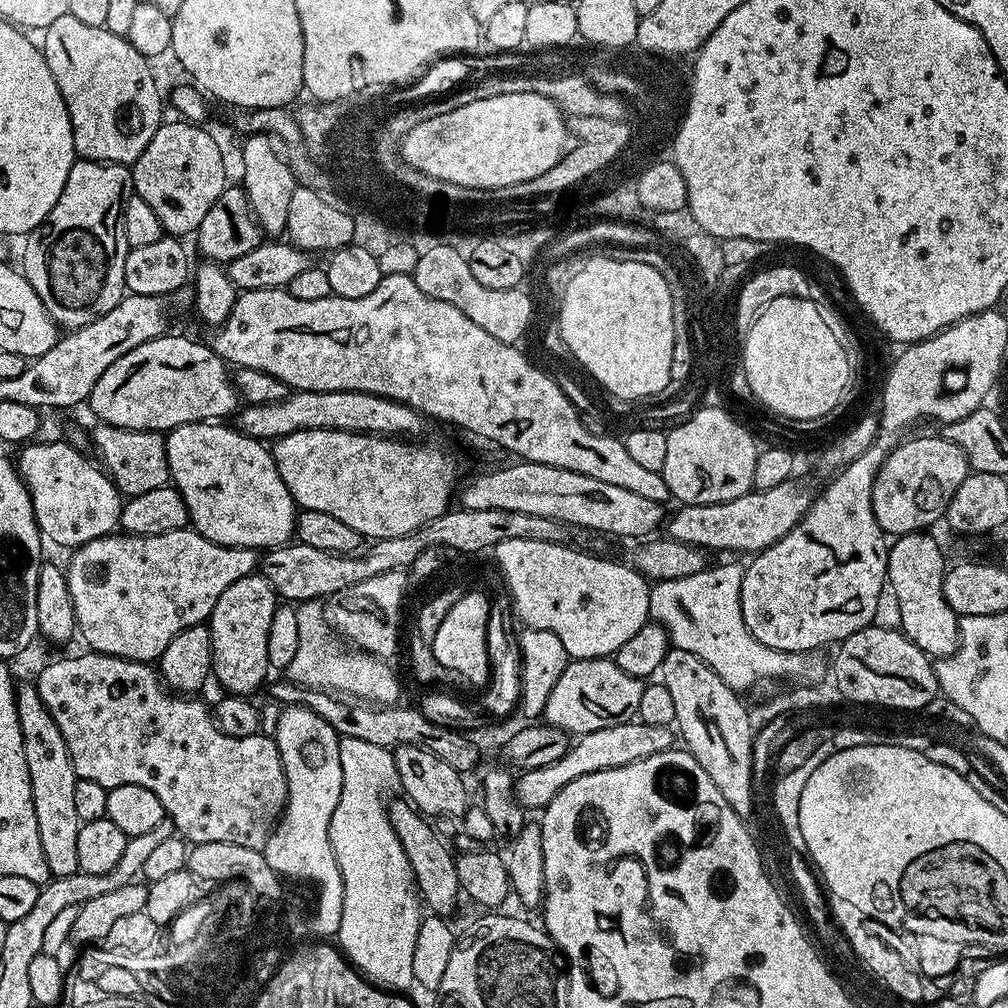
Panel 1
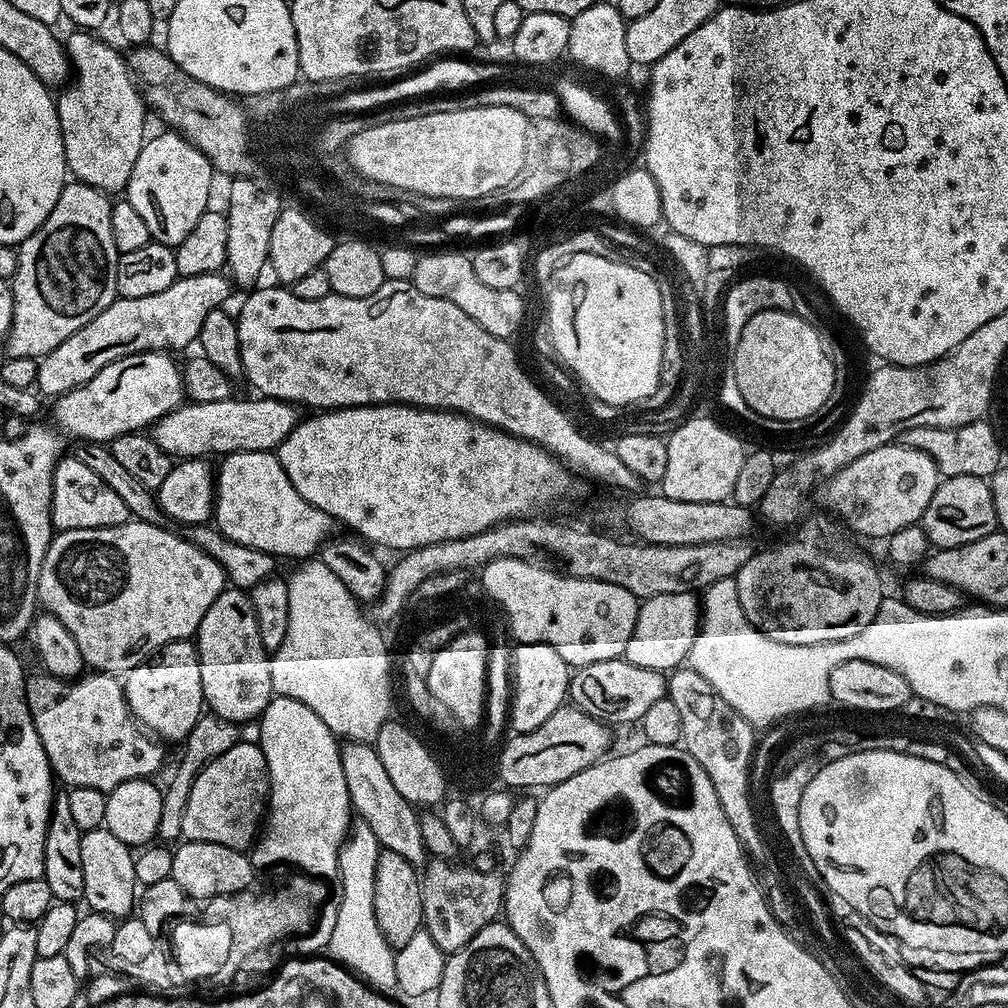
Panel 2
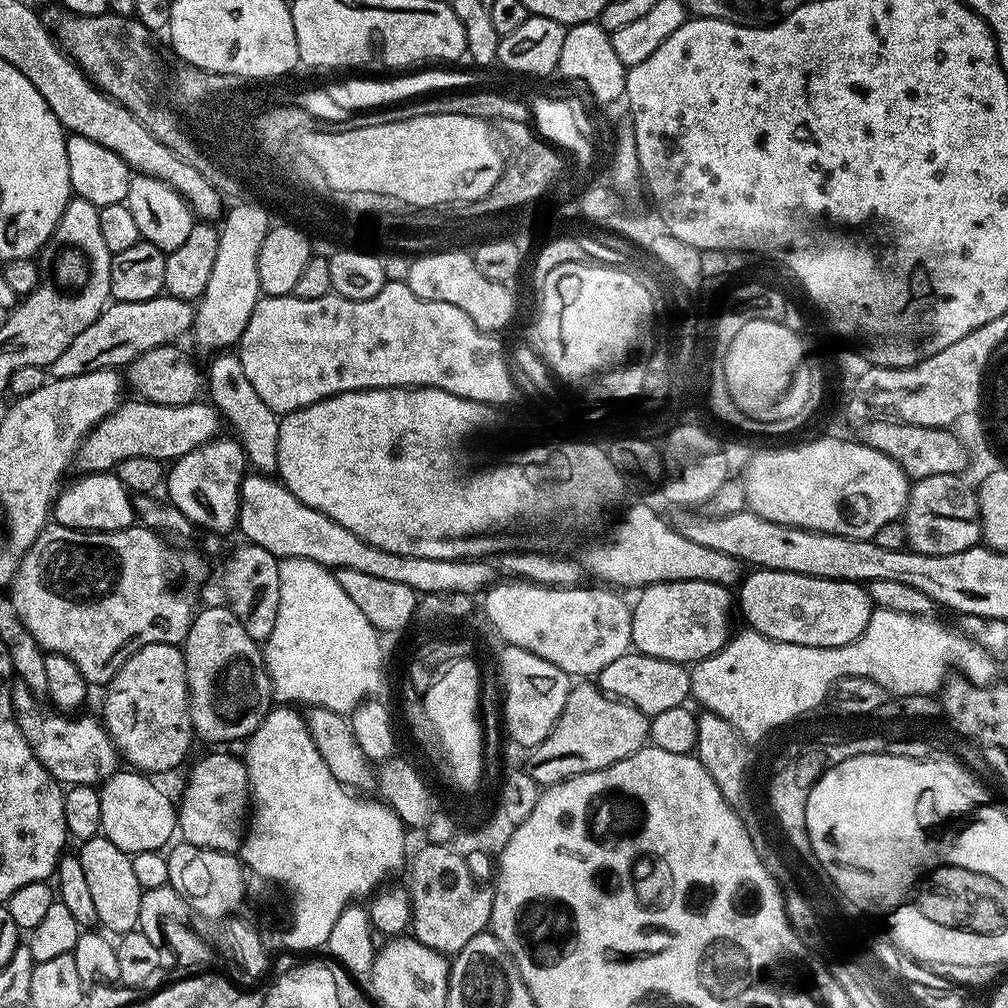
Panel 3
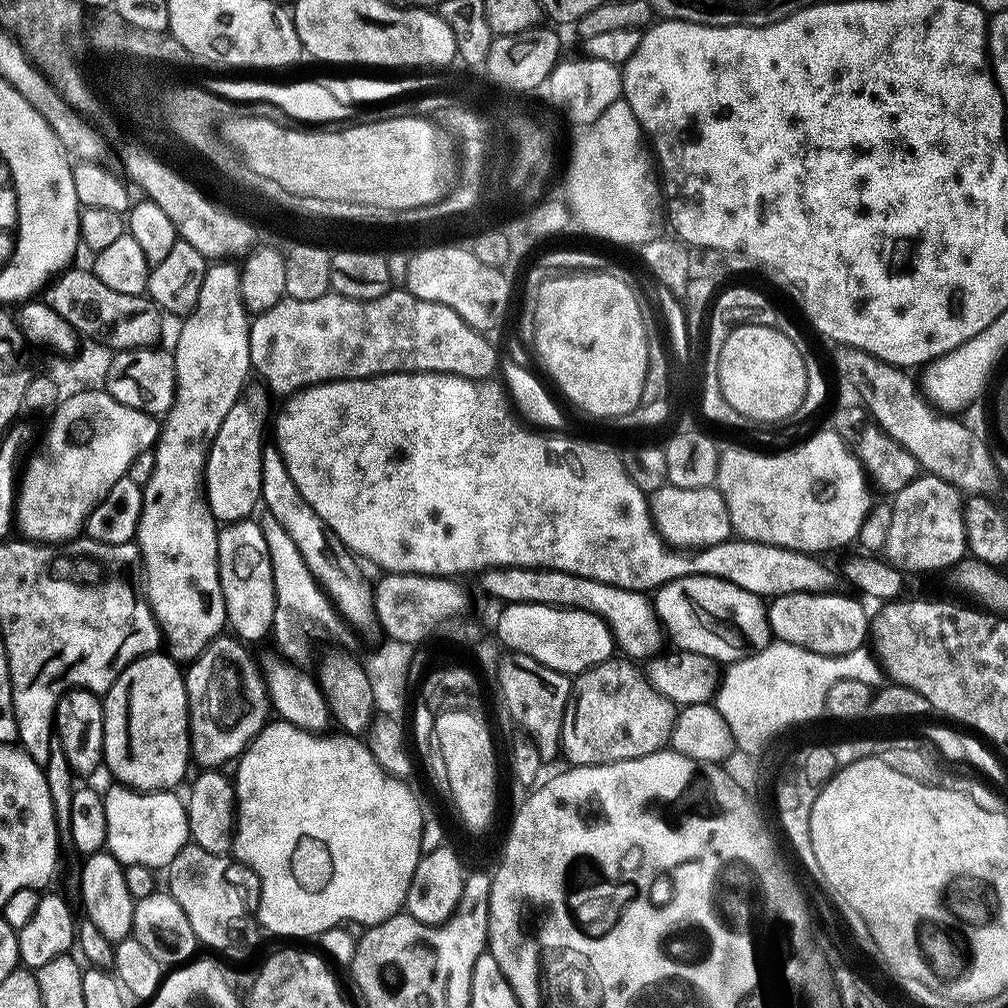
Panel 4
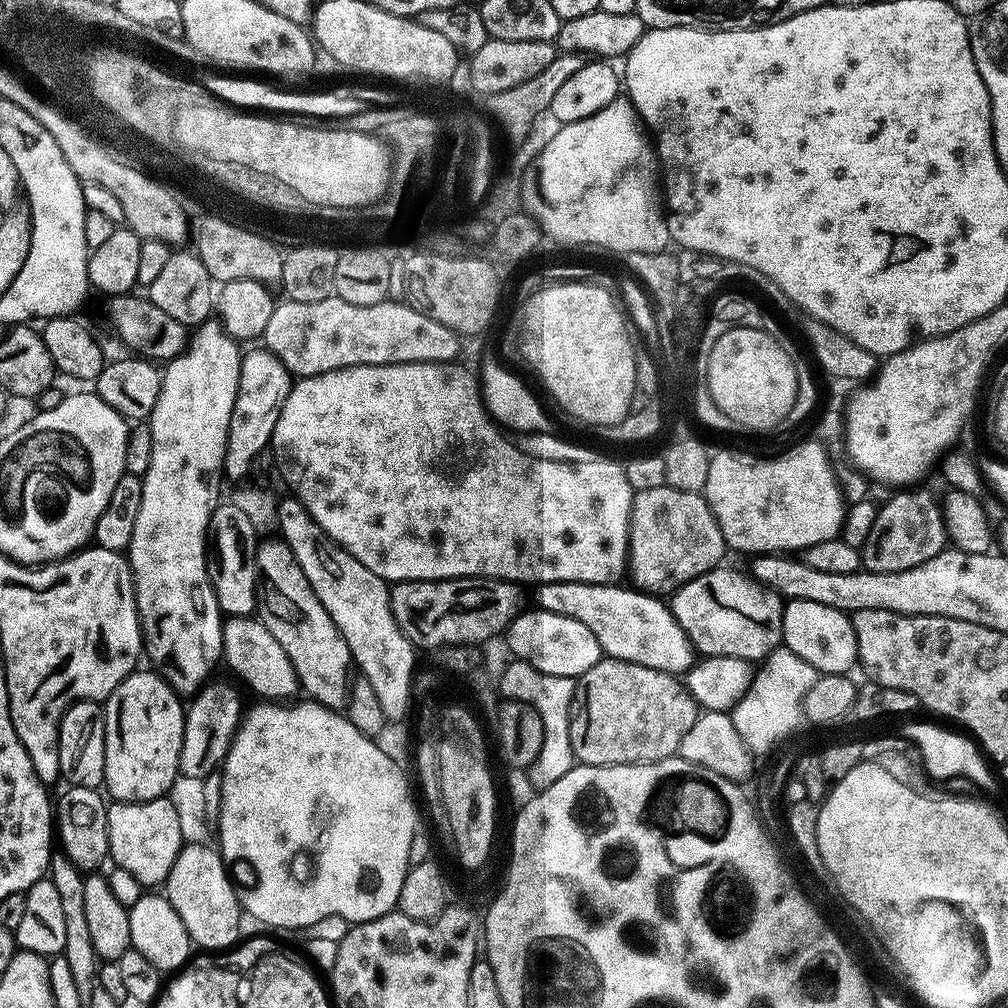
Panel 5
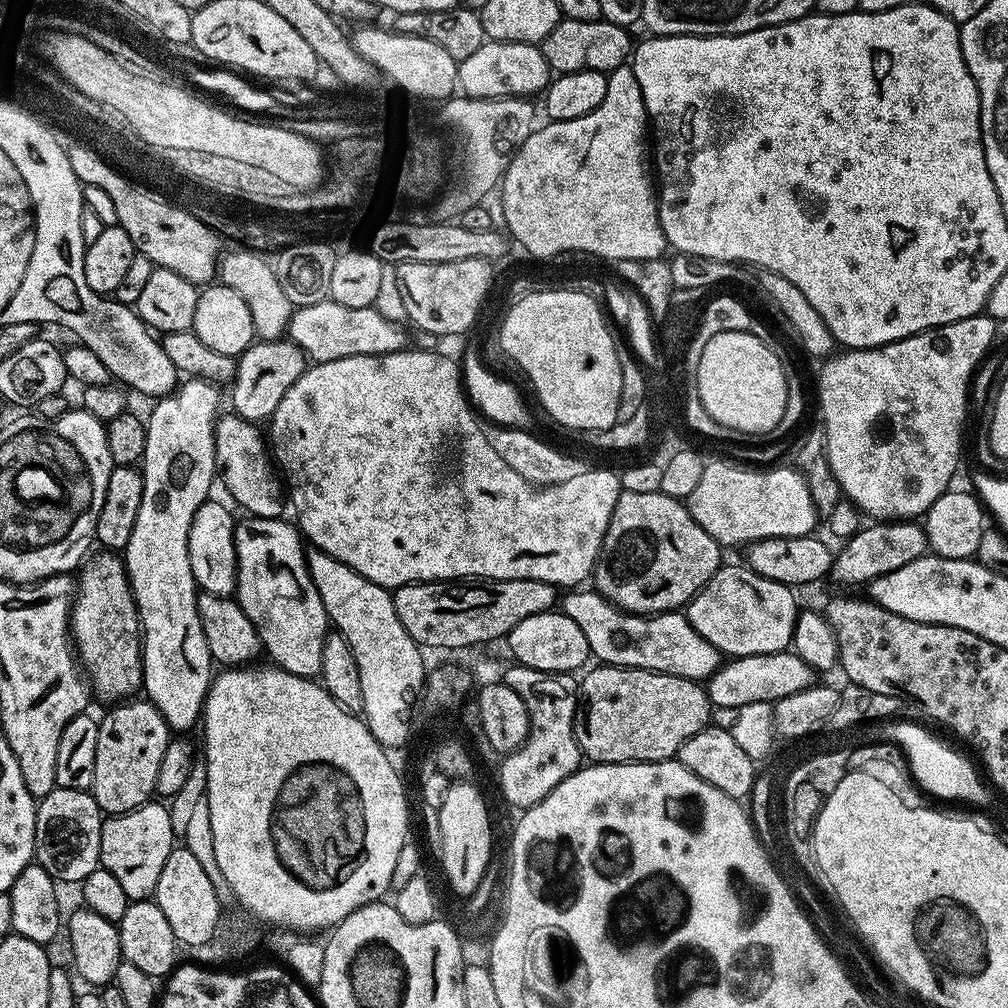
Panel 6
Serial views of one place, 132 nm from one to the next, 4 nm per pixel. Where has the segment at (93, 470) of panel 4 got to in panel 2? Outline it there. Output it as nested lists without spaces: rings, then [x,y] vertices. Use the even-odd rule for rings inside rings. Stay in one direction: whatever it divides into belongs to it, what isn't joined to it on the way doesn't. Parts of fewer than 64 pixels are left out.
[[[229,398],[222,402],[202,402],[193,404],[185,402],[179,408],[157,420],[151,429],[153,440],[166,450],[173,458],[213,458],[229,452],[270,452],[279,449],[280,443],[296,429],[302,416],[298,414],[297,405],[287,404],[285,400],[270,400],[255,398],[256,400],[236,400]]]

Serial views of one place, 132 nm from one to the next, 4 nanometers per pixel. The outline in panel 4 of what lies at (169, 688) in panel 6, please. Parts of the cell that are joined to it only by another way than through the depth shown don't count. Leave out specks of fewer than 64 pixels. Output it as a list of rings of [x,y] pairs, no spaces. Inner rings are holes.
[[[212,262],[209,263],[206,270],[206,278],[202,278],[202,290],[198,294],[198,302],[194,306],[194,310],[183,317],[180,328],[180,333],[176,336],[176,348],[174,347],[174,355],[176,357],[176,398],[170,410],[162,420],[162,435],[154,449],[156,454],[156,462],[154,464],[154,474],[150,478],[150,482],[143,485],[144,505],[142,506],[142,514],[138,522],[138,530],[136,531],[135,543],[140,546],[140,556],[144,559],[144,589],[148,595],[148,604],[152,607],[152,613],[157,624],[160,625],[163,643],[166,645],[166,651],[173,660],[177,662],[191,662],[195,660],[196,655],[204,647],[211,642],[215,636],[221,635],[225,631],[228,623],[228,615],[226,614],[226,602],[222,594],[222,586],[220,585],[220,575],[218,574],[218,522],[212,517],[212,512],[208,509],[208,501],[204,499],[204,485],[202,477],[204,474],[204,464],[208,460],[208,447],[214,442],[214,434],[218,434],[218,429],[222,426],[222,421],[226,418],[226,414],[230,414],[230,410],[235,404],[241,403],[242,396],[240,391],[244,388],[244,383],[247,382],[248,376],[252,372],[252,359],[250,358],[250,313],[244,306],[244,298],[242,296],[242,282],[240,281],[240,268],[237,265],[232,265],[232,262]]]

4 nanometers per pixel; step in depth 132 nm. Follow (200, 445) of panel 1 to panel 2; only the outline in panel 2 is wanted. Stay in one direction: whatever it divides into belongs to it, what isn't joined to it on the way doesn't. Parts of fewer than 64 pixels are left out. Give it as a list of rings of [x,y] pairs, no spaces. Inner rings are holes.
[[[275,451],[229,452],[220,462],[214,476],[214,524],[226,538],[277,558],[285,556],[288,560],[304,562],[315,557],[325,540],[333,535],[332,516],[306,502],[294,490]]]

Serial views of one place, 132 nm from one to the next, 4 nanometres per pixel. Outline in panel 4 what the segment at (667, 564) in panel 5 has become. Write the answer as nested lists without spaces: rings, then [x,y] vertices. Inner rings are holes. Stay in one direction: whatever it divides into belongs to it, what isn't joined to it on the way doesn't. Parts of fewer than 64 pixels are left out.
[[[663,484],[657,492],[648,496],[648,508],[652,512],[652,521],[660,531],[660,537],[673,548],[695,550],[714,546],[733,535],[730,522],[730,510],[726,510],[726,498],[722,498],[720,489],[683,488],[673,484]]]

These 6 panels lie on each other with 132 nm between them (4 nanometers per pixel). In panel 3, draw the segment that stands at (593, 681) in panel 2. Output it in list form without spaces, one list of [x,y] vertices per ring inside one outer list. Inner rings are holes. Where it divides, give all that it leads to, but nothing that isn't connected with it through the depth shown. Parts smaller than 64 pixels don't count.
[[[630,650],[622,654],[598,677],[600,689],[617,700],[625,700],[650,718],[662,714],[662,710],[674,710],[689,699],[692,691],[692,673],[685,665],[670,662],[666,658],[654,658],[641,652]]]

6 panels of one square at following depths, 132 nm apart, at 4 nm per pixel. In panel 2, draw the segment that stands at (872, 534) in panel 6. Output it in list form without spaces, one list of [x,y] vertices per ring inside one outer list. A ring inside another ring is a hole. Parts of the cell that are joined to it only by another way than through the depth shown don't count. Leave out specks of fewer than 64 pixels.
[[[983,476],[943,477],[919,525],[933,549],[953,548],[966,542],[978,542],[978,538],[986,538],[986,534],[998,528],[991,483]]]

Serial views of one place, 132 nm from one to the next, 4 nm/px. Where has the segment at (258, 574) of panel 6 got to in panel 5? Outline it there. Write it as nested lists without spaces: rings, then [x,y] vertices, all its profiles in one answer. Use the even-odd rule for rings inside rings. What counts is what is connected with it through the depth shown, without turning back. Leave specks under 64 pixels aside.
[[[268,538],[256,546],[256,565],[260,567],[263,583],[268,583],[268,592],[276,600],[285,600],[296,611],[300,620],[264,620],[266,630],[278,638],[278,646],[286,650],[286,658],[296,668],[296,676],[300,679],[303,695],[311,698],[324,708],[344,710],[350,704],[350,680],[348,671],[353,671],[350,646],[346,646],[346,638],[334,626],[330,614],[318,602],[314,590],[310,590],[310,582],[306,582],[306,574],[302,574],[302,566],[294,558],[290,546],[283,539]]]

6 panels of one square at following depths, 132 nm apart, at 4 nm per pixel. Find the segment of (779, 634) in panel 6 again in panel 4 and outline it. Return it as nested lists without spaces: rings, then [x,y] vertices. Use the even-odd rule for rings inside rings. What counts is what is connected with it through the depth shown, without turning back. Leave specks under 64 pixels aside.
[[[687,576],[664,584],[655,589],[654,609],[661,629],[679,651],[702,654],[720,666],[745,660],[774,640],[768,629],[765,601],[722,578]]]

